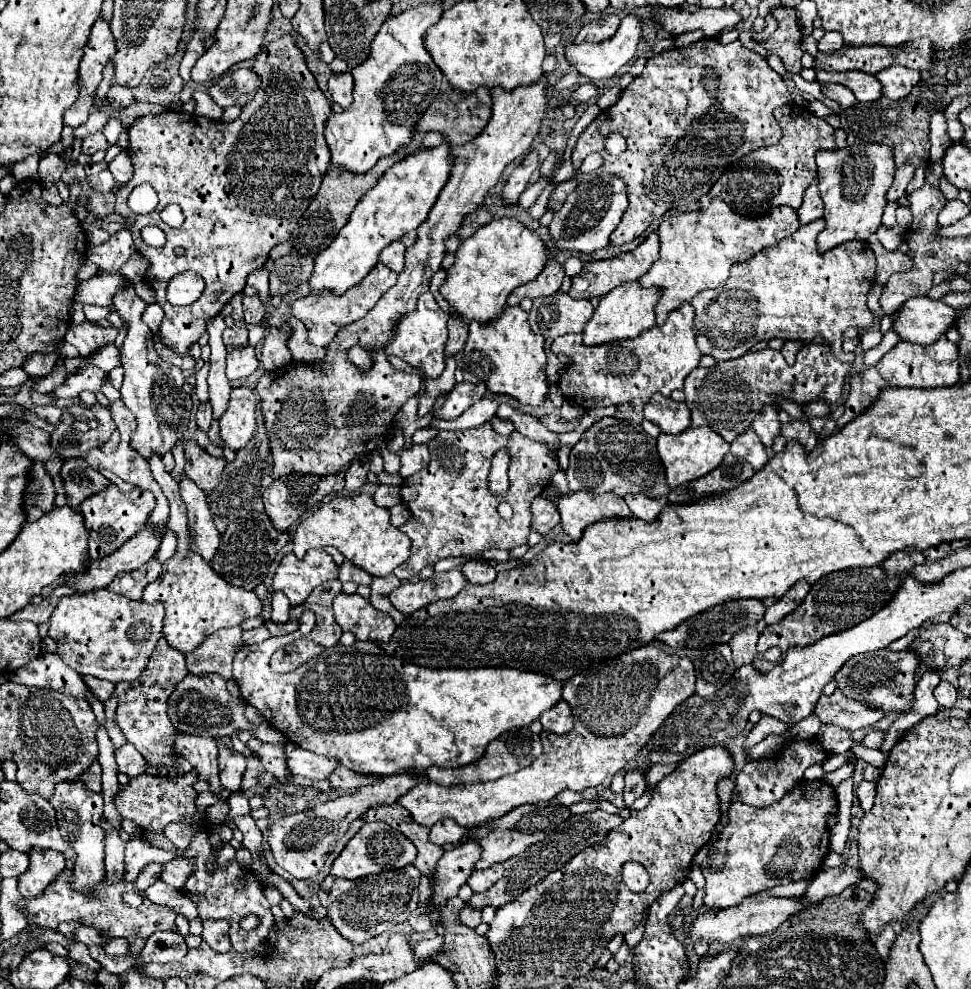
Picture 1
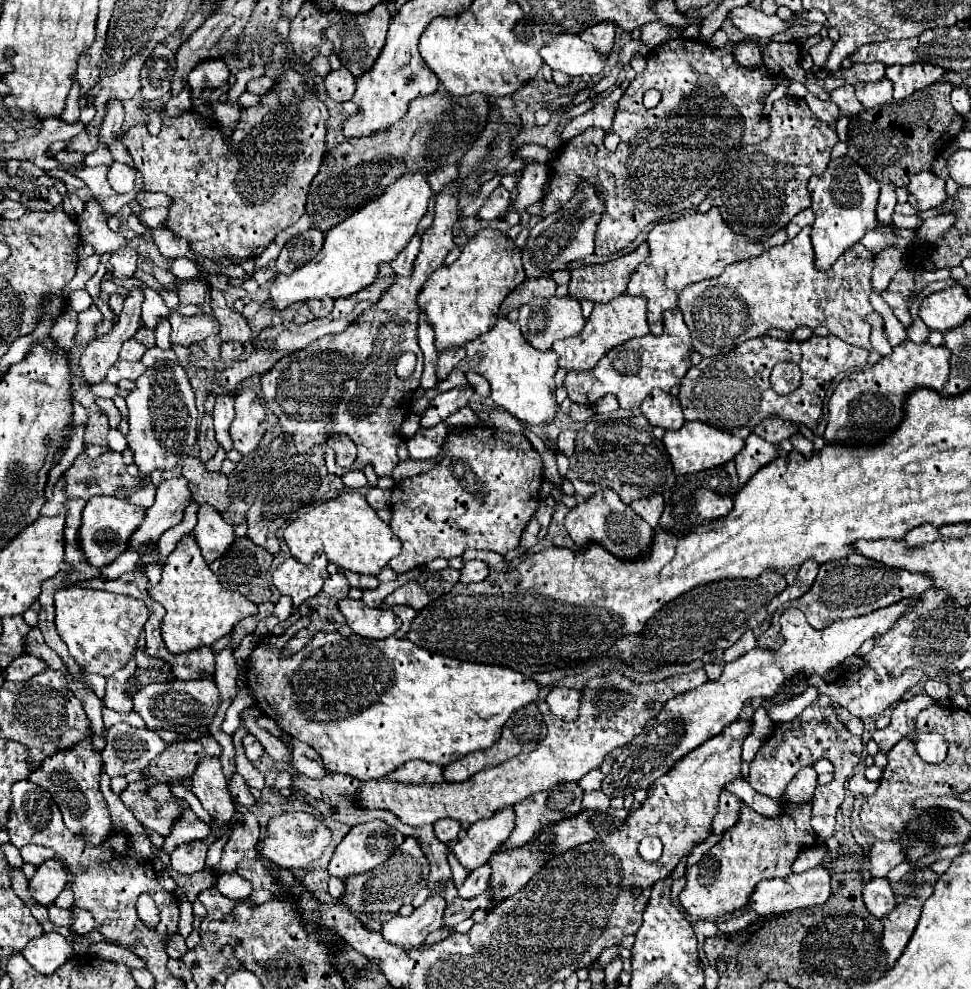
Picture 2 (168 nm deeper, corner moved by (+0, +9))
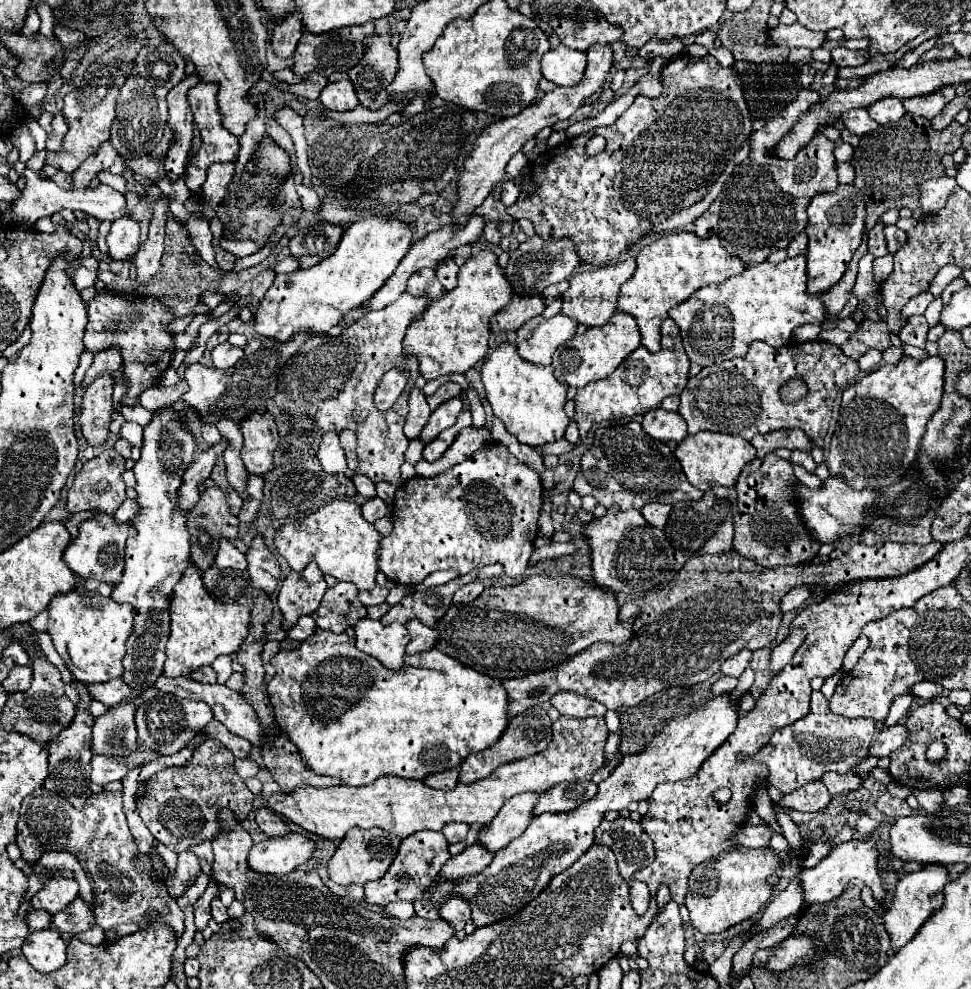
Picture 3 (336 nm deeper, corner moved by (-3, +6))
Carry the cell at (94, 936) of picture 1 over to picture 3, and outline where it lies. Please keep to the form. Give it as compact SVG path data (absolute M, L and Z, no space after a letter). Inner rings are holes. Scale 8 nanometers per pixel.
M29 909L25 921L29 925L29 931L41 931L41 929L47 929L49 927L49 919L51 919L49 913L37 911L37 909Z

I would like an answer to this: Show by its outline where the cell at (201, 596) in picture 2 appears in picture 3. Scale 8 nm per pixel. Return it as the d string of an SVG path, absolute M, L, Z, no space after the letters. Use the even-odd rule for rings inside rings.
M187 567L171 595L171 635L167 641L167 661L163 665L165 677L183 677L205 665L211 665L219 655L235 655L249 635L249 609L243 605L223 605L209 597L203 587L197 567Z

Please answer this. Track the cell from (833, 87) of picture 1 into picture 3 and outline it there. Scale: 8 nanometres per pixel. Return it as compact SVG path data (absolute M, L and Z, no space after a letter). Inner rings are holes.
M867 109L847 111L847 113L841 117L841 121L845 123L845 127L847 127L851 133L855 133L855 135L859 135L859 137L863 137L863 135L867 135L867 133L871 133L871 131L875 131L875 129L879 127L877 121L873 121L873 119L869 117Z

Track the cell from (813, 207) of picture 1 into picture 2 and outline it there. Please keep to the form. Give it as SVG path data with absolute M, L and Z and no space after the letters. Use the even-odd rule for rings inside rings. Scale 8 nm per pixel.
M806 208L806 210L798 212L798 214L790 220L790 224L788 224L788 236L790 236L790 238L794 238L800 228L804 228L804 226L808 226L808 224L814 222L814 212L810 212L810 210L812 210L812 208Z

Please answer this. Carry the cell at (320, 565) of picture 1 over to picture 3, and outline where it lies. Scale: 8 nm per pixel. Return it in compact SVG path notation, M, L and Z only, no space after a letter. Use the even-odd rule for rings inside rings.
M309 563L301 573L291 571L277 593L277 605L283 613L281 627L285 631L295 627L301 615L313 615L323 599L327 583L315 565L317 563Z

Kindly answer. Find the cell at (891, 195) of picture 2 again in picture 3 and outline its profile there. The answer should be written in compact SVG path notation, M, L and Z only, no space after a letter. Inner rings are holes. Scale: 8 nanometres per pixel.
M875 225L871 231L869 231L869 237L867 237L867 247L869 247L869 253L873 257L883 257L887 255L887 243L885 243L885 235L883 235L883 225Z

